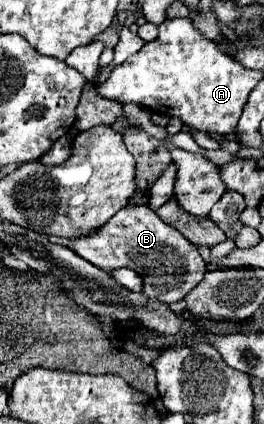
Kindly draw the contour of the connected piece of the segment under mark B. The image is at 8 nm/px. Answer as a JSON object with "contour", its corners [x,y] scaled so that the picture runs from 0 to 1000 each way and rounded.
{"contour":[[[485,483],[455,493],[379,545],[303,564],[227,564],[220,573],[265,583],[311,611],[394,639],[455,630],[515,639],[538,649],[545,696],[614,715],[667,715],[697,705],[697,696],[712,696],[712,686],[742,677],[780,644],[780,620],[750,587],[553,483]]]}

